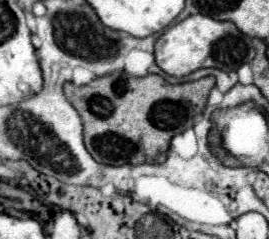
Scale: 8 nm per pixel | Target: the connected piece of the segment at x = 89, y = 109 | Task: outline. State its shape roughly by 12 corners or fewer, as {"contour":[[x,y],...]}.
{"contour":[[215,77],[65,83],[99,163],[165,161]]}

